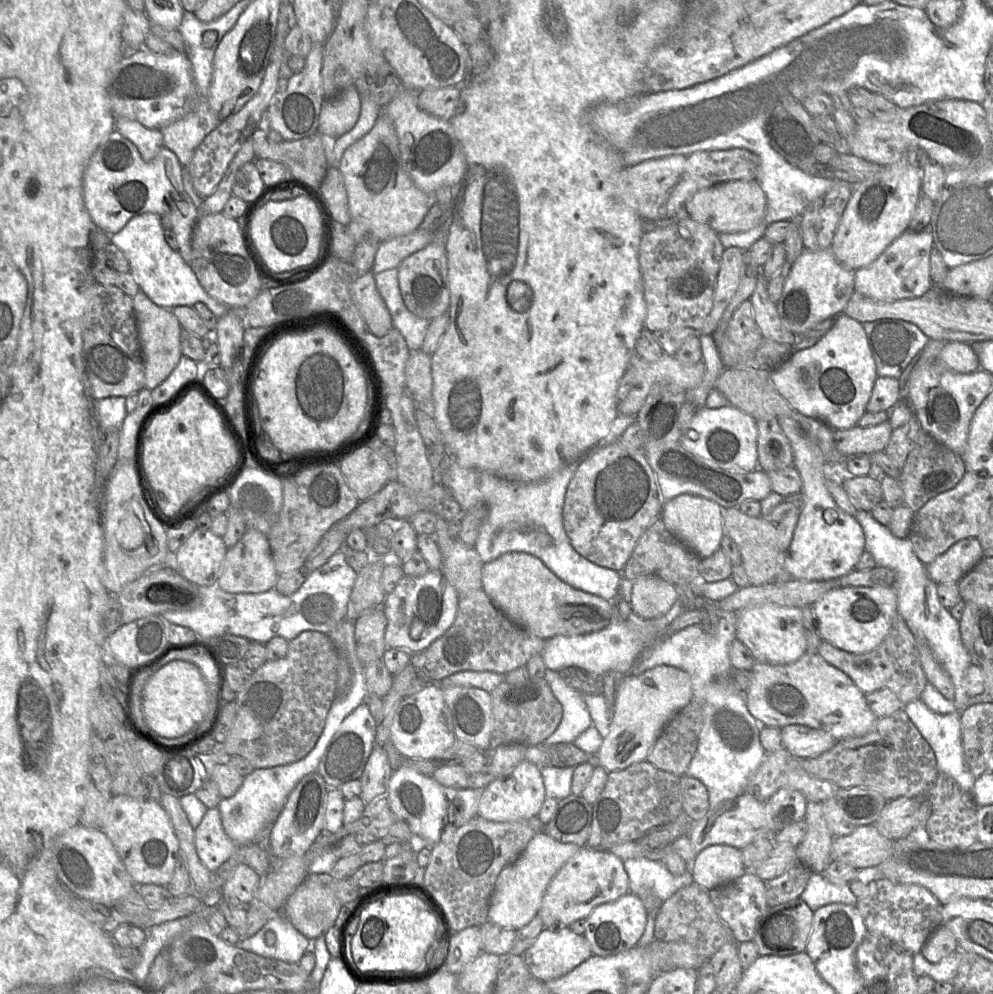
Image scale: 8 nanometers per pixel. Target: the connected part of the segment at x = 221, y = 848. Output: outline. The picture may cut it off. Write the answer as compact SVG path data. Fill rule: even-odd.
M218 807L207 809L194 829L194 841L199 860L211 872L227 861L237 848L223 828Z

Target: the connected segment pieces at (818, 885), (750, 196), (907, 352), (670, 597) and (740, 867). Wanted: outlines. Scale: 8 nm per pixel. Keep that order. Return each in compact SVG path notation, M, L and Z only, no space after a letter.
M822 872L811 873L800 898L813 912L831 903L856 906L858 902L857 897L850 890L848 883L834 884Z
M731 180L696 192L684 209L694 221L706 224L718 234L743 232L757 226L764 218L767 199L757 180Z
M881 318L863 322L869 346L876 363L878 377L898 379L929 338L915 324L898 318Z
M642 575L634 580L630 604L638 617L654 619L665 615L677 598L674 584L657 575Z
M726 844L708 846L686 864L694 882L706 890L732 882L747 871L741 850Z

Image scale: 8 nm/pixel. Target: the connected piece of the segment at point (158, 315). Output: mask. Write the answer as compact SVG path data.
M142 290L132 299L145 365L144 388L153 390L168 378L182 357L180 347L182 328L171 309L159 307Z

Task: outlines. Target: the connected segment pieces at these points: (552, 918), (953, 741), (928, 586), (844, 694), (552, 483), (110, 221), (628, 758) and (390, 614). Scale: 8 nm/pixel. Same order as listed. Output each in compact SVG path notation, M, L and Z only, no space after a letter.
M583 846L555 874L544 893L540 915L545 928L560 930L572 922L586 919L595 907L614 901L629 892L629 877L623 860L607 850Z
M920 698L903 705L902 710L933 750L938 773L950 776L962 791L971 793L976 777L971 774L964 761L959 714L936 714Z
M857 510L853 517L864 531L865 550L874 558L878 567L894 571L895 580L891 585L898 597L898 614L905 621L917 642L924 642L949 675L954 686L954 704L959 710L968 706L969 697L963 687L965 670L973 664L970 652L961 640L959 621L954 619L949 610L943 607L937 596L937 584L928 576L926 565L916 556L908 538L897 538L886 527L878 523L870 512Z
M805 652L795 662L784 665L755 662L751 673L750 687L743 695L750 714L763 727L800 724L824 730L839 741L866 735L878 720L867 705L866 694L818 653Z
M455 461L441 476L441 484L463 512L479 503L486 506L487 514L474 545L483 563L494 561L508 552L528 553L540 559L571 587L612 602L618 595L621 573L580 555L571 545L563 526L566 490L581 462L575 461L543 480L522 484L498 480L490 472L464 468Z
M116 129L98 146L83 175L83 198L94 225L112 235L133 217L143 213L166 216L178 243L178 252L190 266L191 239L200 210L186 193L182 182L183 166L169 148L163 146L155 158L146 162L137 147Z
M660 665L637 676L623 677L616 691L609 732L593 756L595 765L612 772L645 761L666 724L692 698L689 674L673 666Z
M429 570L422 576L402 576L394 589L386 595L381 607L387 620L384 631L386 647L417 653L426 649L453 624L458 608L458 593L441 570Z

